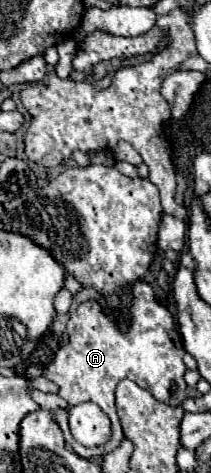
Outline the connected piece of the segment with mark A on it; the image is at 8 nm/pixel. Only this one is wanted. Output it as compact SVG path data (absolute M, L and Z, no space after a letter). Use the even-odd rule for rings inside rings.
M137 281L131 291L133 291L133 301L127 313L123 315L123 321L113 313L107 313L99 301L91 299L81 303L67 323L69 343L57 351L53 359L55 365L51 367L51 371L49 367L45 369L45 375L59 385L59 395L67 403L93 401L101 405L107 417L111 419L111 439L95 449L77 445L69 429L61 429L65 433L65 441L81 457L105 455L121 443L123 431L115 411L115 387L121 379L129 377L141 389L157 397L157 401L167 405L181 405L183 399L187 397L187 385L183 381L183 373L187 369L183 365L185 349L181 335L175 329L173 315L155 301L153 289L145 281Z

